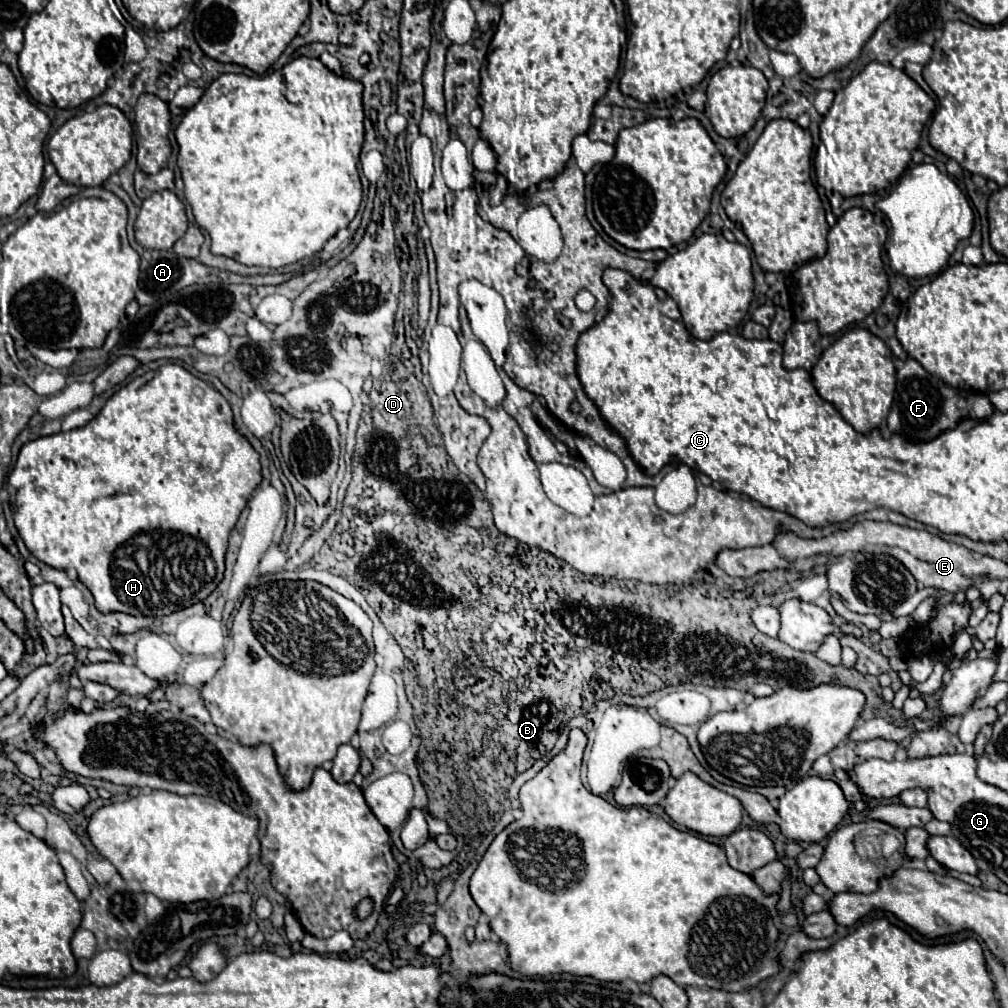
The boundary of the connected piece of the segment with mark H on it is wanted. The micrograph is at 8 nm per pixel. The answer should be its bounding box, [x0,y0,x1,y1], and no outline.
[7,364,261,616]

